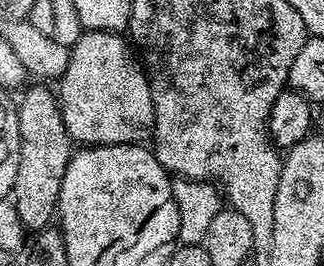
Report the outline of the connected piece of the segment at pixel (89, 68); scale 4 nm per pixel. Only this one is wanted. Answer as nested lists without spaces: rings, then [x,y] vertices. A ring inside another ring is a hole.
[[[85,30],[70,49],[69,63],[58,86],[61,116],[75,144],[132,144],[151,138],[155,109],[150,82],[131,44],[119,32]]]

